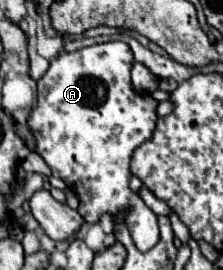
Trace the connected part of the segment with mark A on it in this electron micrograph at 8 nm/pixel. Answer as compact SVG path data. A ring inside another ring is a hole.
M121 40L87 46L69 54L69 58L53 60L45 76L37 82L39 88L37 108L31 110L27 126L35 136L37 154L41 154L41 158L47 162L53 176L65 180L67 186L75 190L75 194L79 196L81 200L79 214L83 216L83 220L99 222L103 212L115 216L119 210L125 210L127 228L133 236L135 246L141 252L147 252L159 242L159 226L155 212L129 188L129 180L131 180L129 162L133 150L143 142L147 142L155 130L157 100L153 100L149 94L141 96L139 92L135 92L135 88L131 88L131 76L129 76L131 64L133 64L133 52Z

